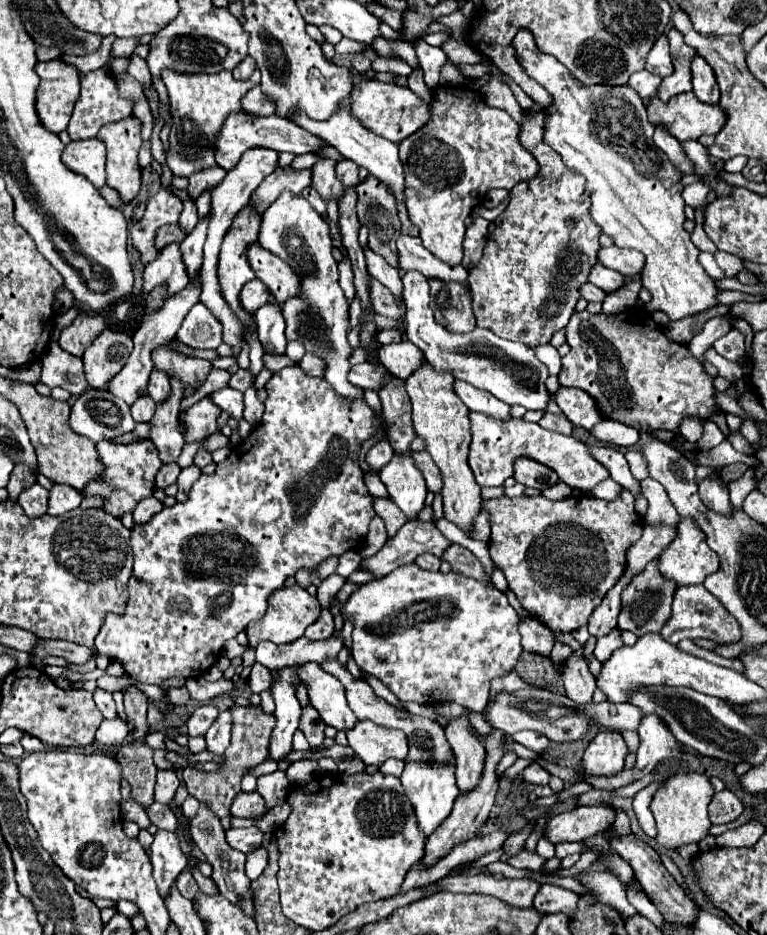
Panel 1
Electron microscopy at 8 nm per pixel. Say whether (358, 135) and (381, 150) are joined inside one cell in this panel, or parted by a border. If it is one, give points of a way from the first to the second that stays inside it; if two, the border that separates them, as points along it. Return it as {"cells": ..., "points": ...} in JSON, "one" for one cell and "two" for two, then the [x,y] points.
{"cells":"one","points":[[369,143]]}

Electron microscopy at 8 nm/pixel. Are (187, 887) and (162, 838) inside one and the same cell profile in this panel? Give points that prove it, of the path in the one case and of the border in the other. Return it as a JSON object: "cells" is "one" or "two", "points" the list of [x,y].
{"cells":"two","points":[[174,887],[178,875],[180,875],[180,873],[182,873],[184,869],[189,868]]}

